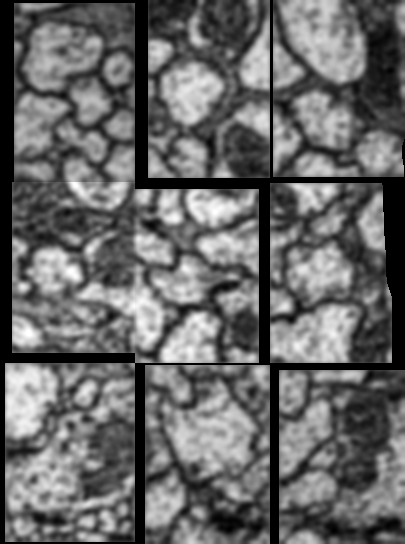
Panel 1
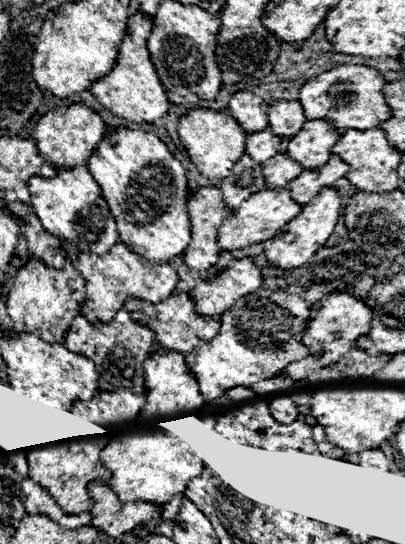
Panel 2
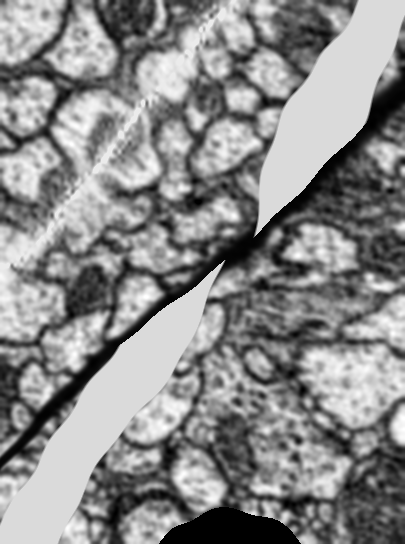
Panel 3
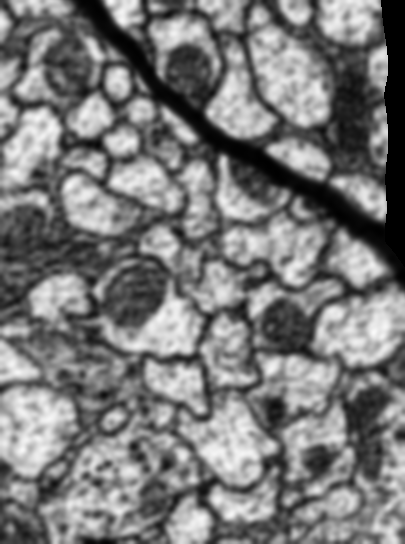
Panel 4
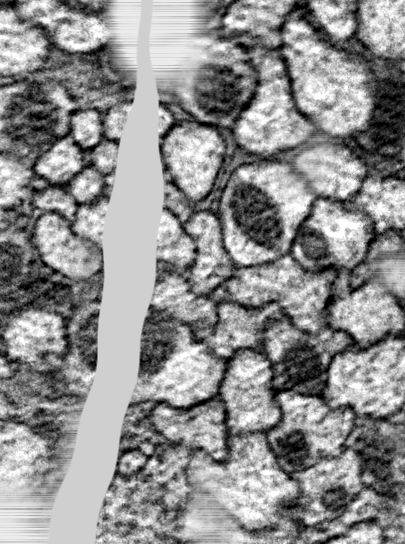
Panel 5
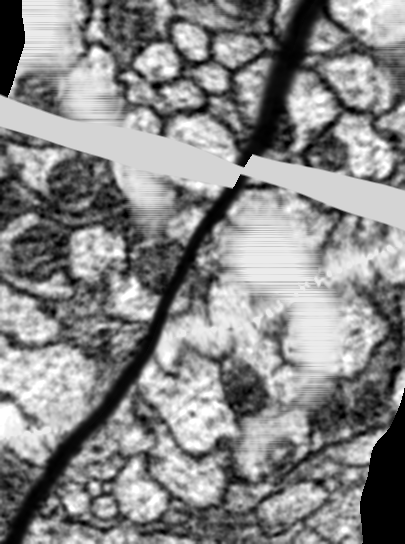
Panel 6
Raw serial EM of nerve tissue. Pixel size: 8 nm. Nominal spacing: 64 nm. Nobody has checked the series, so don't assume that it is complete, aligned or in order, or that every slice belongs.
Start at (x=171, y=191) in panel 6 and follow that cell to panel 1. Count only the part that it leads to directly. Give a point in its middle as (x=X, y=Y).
(x=87, y=182)

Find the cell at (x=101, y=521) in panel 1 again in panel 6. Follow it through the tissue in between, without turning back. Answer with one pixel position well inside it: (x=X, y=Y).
(x=104, y=508)

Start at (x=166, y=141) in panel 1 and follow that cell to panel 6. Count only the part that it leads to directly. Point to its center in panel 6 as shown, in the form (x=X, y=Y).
(x=220, y=108)

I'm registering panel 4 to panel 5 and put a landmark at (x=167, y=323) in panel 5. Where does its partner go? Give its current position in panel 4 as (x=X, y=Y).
(x=153, y=274)

